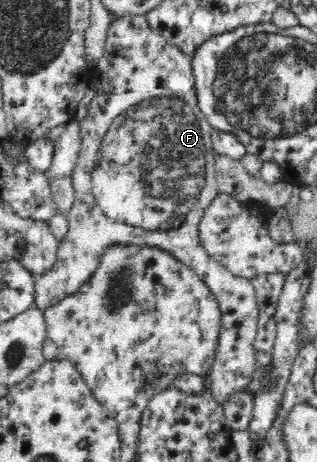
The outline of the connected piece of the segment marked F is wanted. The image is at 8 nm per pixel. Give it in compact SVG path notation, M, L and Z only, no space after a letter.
M113 16L111 29L109 29L109 33L107 33L105 53L103 53L103 58L96 63L95 69L92 72L99 94L92 100L87 115L85 115L83 119L78 120L81 130L81 153L79 159L77 159L77 167L75 167L75 171L73 171L73 175L71 175L73 187L75 188L75 201L67 217L67 235L65 235L63 242L59 242L55 266L49 272L44 273L43 276L35 276L36 297L34 305L44 310L50 305L55 305L57 302L62 301L67 296L77 293L83 285L87 284L87 281L91 280L94 273L100 269L103 255L109 249L115 248L116 246L151 247L170 254L172 257L175 257L176 260L181 261L181 263L193 270L199 279L210 288L210 291L215 295L215 298L219 302L219 307L222 310L223 320L221 334L219 336L219 347L217 355L215 355L215 361L211 365L213 368L213 375L211 375L213 383L211 383L211 389L215 398L224 404L235 391L240 391L240 394L242 392L246 393L247 382L250 380L250 373L254 368L253 340L255 335L257 335L259 308L256 302L256 292L250 281L236 277L233 273L229 273L229 271L221 266L215 259L212 259L202 247L198 234L199 222L202 220L206 209L211 205L213 199L217 197L219 191L216 186L216 171L214 168L216 154L212 146L212 135L215 129L212 128L211 124L205 119L201 108L198 106L195 76L193 75L193 61L192 54L186 54L182 49L168 42L166 37L159 35L151 29L146 16Z

